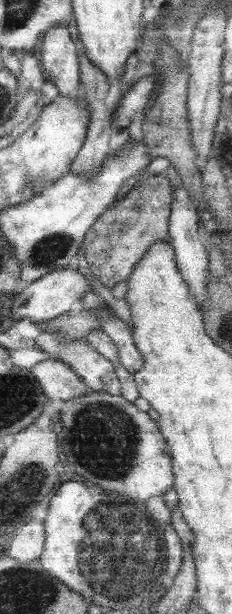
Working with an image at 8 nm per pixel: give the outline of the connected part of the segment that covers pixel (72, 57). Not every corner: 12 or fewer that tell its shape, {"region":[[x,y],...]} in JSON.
{"region":[[67,27],[44,32],[37,57],[58,94],[79,97],[80,56]]}

